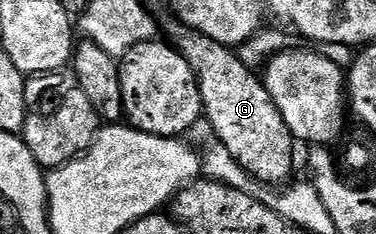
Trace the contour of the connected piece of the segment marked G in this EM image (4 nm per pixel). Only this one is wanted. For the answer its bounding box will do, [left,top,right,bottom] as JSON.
[167,21,297,184]

